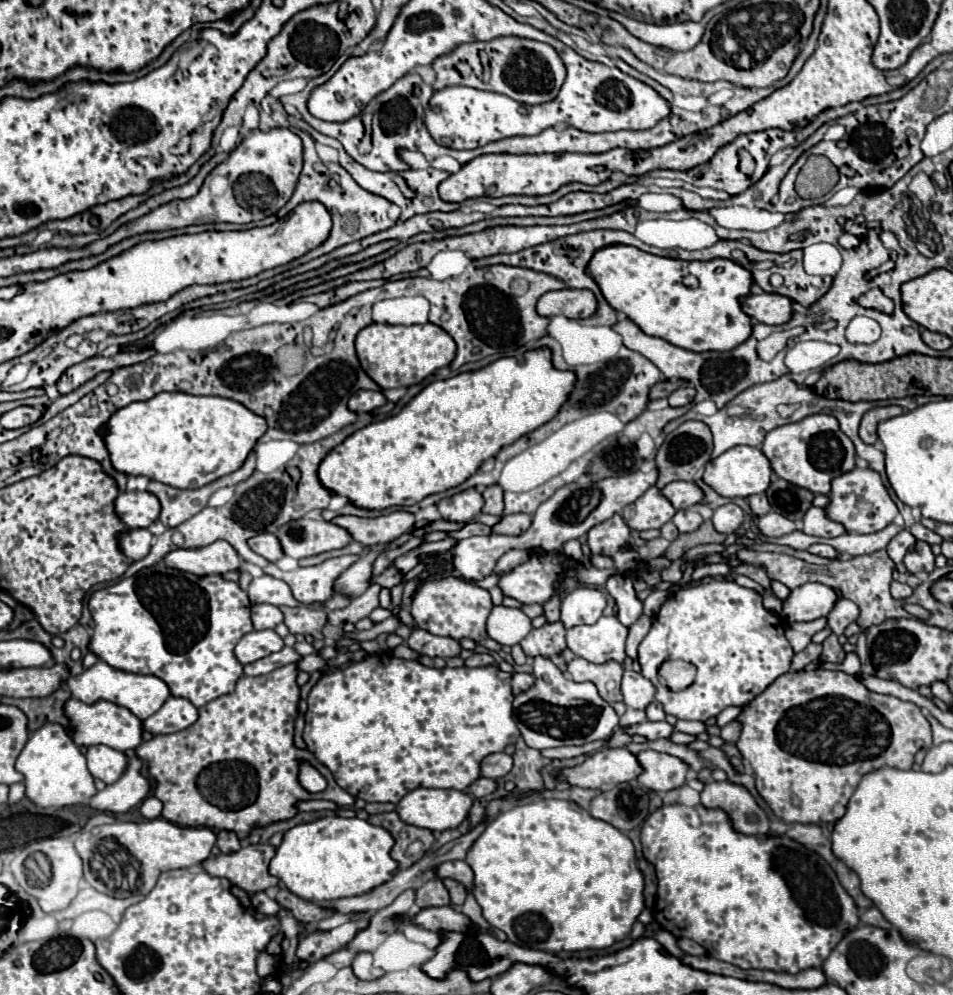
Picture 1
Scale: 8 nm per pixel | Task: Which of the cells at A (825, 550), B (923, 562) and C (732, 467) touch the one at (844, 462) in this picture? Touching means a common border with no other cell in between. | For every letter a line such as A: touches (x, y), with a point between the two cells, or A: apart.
A: apart
B: apart
C: touches (767, 460)

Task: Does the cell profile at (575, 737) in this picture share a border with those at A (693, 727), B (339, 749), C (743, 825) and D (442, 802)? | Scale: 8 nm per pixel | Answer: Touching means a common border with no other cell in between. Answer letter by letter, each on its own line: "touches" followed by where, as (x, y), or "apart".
A: apart
B: touches (513, 718)
C: apart
D: apart

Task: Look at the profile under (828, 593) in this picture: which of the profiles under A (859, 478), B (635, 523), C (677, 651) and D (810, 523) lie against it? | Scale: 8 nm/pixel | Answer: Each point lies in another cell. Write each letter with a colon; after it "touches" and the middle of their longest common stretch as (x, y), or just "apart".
A: apart
B: apart
C: touches (782, 619)
D: apart

